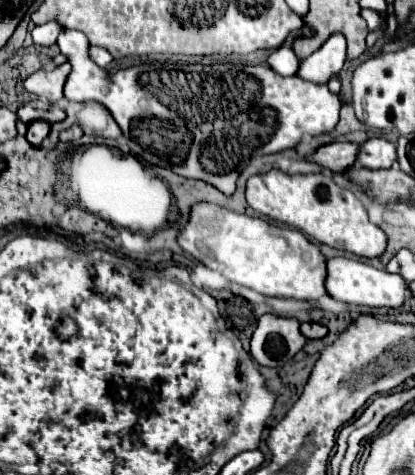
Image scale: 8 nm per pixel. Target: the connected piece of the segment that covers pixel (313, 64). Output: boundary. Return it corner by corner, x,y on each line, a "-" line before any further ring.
62,29
58,47
70,57
72,65
64,85
68,101
102,103
120,125
134,157
172,169
180,177
210,183
224,195
236,191
244,159
248,163
256,153
284,151
300,143
304,135
330,133
338,123
342,103
327,84
346,61
342,33
332,33
316,53
302,61
298,77
282,77
268,65
188,65
168,61
144,63
108,75
88,57
89,42
82,32

